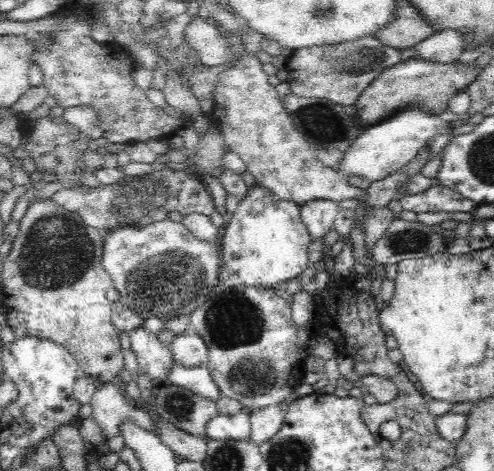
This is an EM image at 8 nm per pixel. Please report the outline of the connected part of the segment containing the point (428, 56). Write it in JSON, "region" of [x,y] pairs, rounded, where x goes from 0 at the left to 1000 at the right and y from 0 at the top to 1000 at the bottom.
{"region":[[[919,64],[881,68],[836,100],[840,119],[885,134],[919,134],[945,98],[937,76]]]}

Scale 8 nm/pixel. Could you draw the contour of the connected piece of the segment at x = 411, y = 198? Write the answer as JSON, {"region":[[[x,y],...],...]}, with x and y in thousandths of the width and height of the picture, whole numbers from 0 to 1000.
{"region":[[[874,393],[848,412],[824,412],[808,420],[818,446],[844,454],[854,450],[957,450],[964,431],[939,420],[935,412],[903,399],[901,395]]]}

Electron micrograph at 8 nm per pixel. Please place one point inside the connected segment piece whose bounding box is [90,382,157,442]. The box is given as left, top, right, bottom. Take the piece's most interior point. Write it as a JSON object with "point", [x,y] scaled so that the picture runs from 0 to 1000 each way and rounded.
{"point":[221,864]}

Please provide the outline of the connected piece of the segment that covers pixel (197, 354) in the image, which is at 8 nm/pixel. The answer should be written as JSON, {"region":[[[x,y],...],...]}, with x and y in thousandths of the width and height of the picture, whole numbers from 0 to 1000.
{"region":[[[383,688],[370,709],[348,726],[346,747],[356,766],[377,781],[421,775],[423,741],[415,724],[399,711],[391,692]]]}

